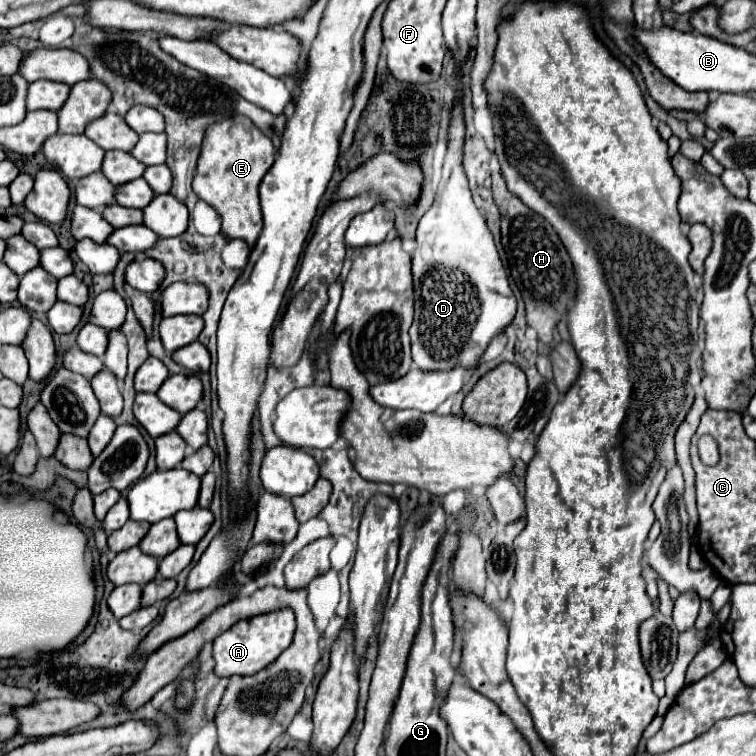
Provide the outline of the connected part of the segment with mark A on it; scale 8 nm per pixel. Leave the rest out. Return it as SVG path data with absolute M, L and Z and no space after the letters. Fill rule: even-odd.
M279 610L263 616L255 616L251 620L241 620L233 624L229 630L225 630L221 636L213 642L213 660L215 660L215 676L229 678L229 676L247 676L255 674L277 656L289 648L295 632L295 616L291 610Z

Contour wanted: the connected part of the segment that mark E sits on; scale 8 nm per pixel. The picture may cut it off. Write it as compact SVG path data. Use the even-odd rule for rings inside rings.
M235 116L221 124L209 126L203 150L197 162L197 172L193 178L195 194L207 202L221 216L221 234L229 240L241 238L249 248L255 246L259 232L263 228L261 208L259 208L259 182L273 164L273 144L271 140L245 116Z

